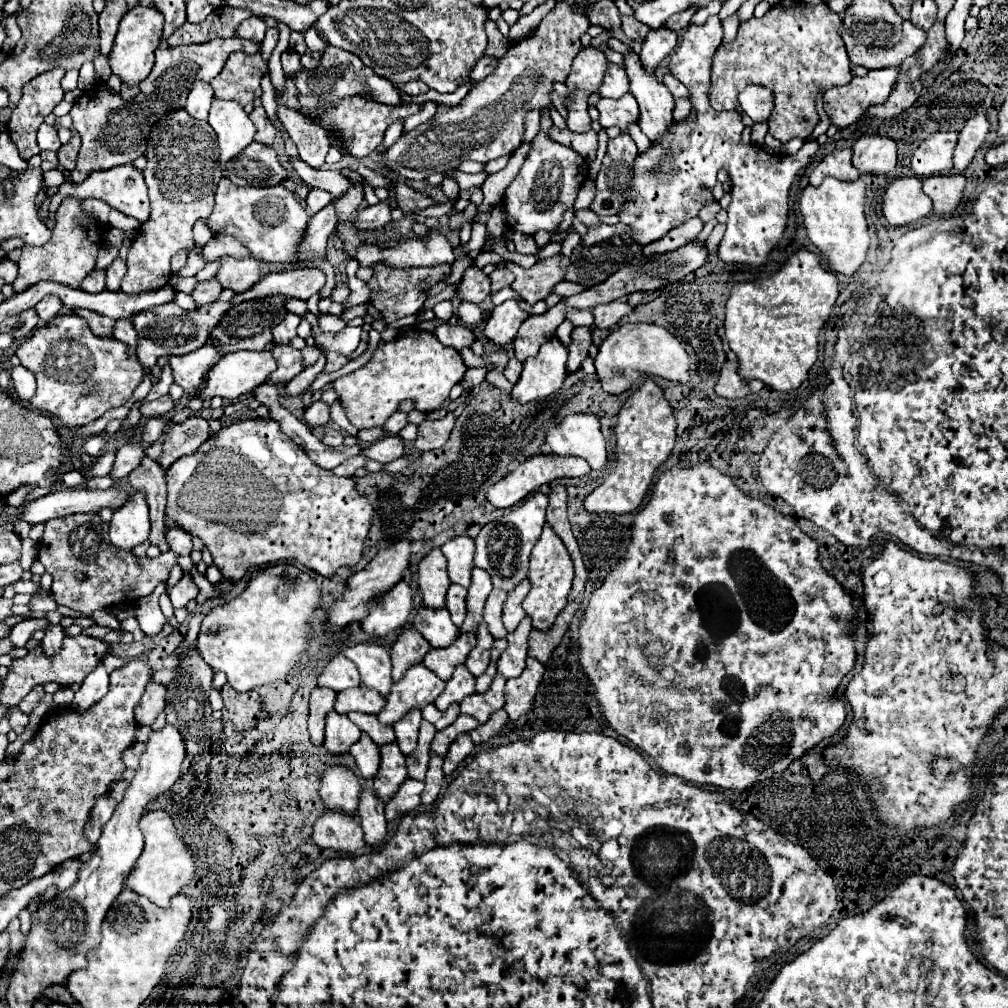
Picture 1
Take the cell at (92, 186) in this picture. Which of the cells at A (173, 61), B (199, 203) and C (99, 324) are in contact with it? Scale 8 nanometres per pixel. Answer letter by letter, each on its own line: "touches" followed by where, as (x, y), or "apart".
A: touches (102, 170)
B: touches (147, 195)
C: apart

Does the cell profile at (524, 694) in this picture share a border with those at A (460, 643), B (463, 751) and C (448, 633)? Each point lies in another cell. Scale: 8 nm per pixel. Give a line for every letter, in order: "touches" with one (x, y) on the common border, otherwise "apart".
A: apart
B: apart
C: apart

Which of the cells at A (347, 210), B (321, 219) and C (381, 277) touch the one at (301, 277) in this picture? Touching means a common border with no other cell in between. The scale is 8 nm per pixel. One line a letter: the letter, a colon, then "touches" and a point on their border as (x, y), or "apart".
A: apart
B: touches (320, 270)
C: apart

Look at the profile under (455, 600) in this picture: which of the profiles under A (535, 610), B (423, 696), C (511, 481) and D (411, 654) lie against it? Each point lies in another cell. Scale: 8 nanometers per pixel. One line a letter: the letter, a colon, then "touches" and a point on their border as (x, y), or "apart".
A: apart
B: apart
C: apart
D: apart

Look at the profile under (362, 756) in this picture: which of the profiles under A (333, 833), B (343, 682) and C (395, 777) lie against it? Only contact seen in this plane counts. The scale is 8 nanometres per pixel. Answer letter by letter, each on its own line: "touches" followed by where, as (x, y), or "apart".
A: apart
B: apart
C: touches (379, 762)

